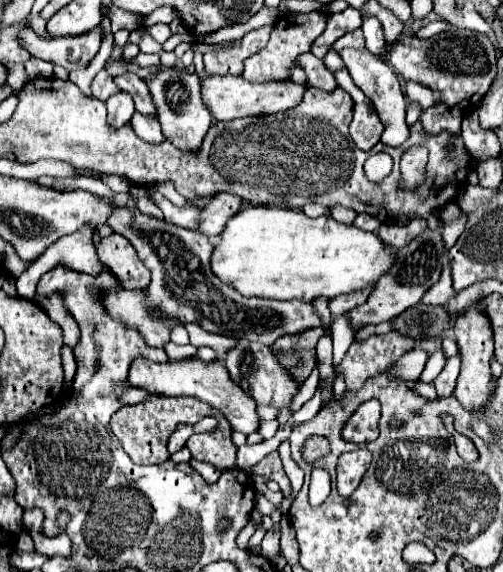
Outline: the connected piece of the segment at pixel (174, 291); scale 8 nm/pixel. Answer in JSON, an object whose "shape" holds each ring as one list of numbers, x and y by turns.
{"shape":[[116,203,112,205,114,211,106,223,114,233,124,235,134,245,138,257,152,271,152,283,145,290,105,290,100,293,100,298,106,311,110,311,110,317,116,317,126,327,134,327,148,347,164,347,170,341,170,329,164,325,164,319,154,321,148,315,148,309,160,309,162,317,178,317,184,323,198,323,210,333,260,341,266,347,270,347,280,335,298,335,310,327,324,327,312,303,242,297,238,291,224,285,210,271,210,253,214,245,206,235,178,225,168,225,166,221,140,213,138,209,118,207]]}

